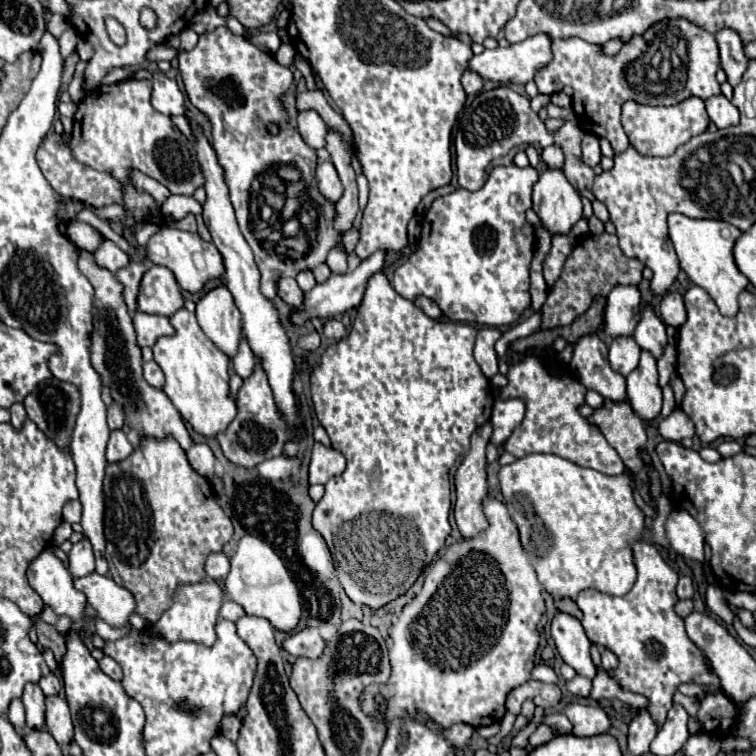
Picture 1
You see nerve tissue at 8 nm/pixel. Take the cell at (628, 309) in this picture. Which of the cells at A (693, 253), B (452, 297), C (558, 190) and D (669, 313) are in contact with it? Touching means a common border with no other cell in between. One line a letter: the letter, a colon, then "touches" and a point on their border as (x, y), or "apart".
A: apart
B: apart
C: apart
D: apart

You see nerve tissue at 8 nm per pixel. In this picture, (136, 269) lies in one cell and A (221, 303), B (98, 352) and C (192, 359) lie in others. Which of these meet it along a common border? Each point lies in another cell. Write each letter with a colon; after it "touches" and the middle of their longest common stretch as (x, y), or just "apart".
A: apart
B: touches (122, 294)
C: apart

